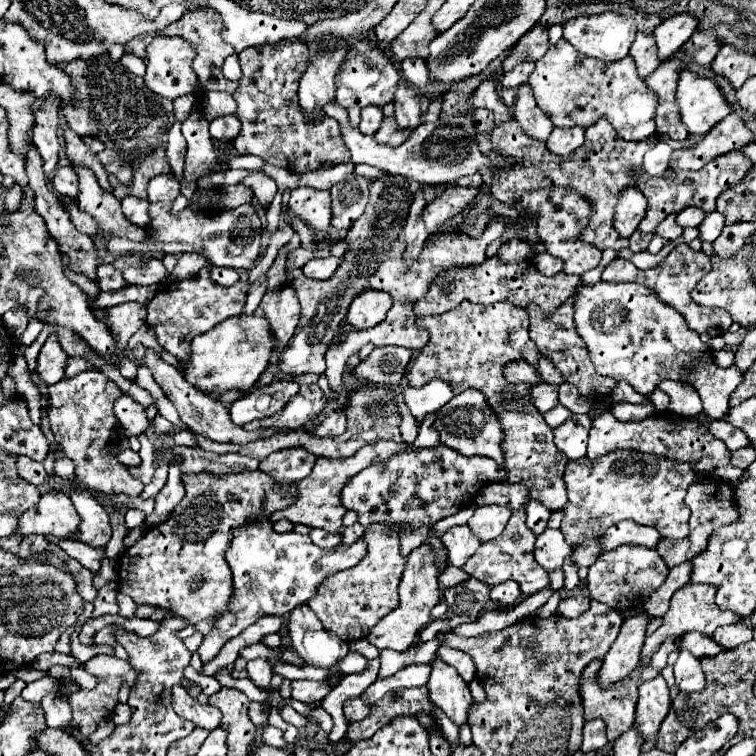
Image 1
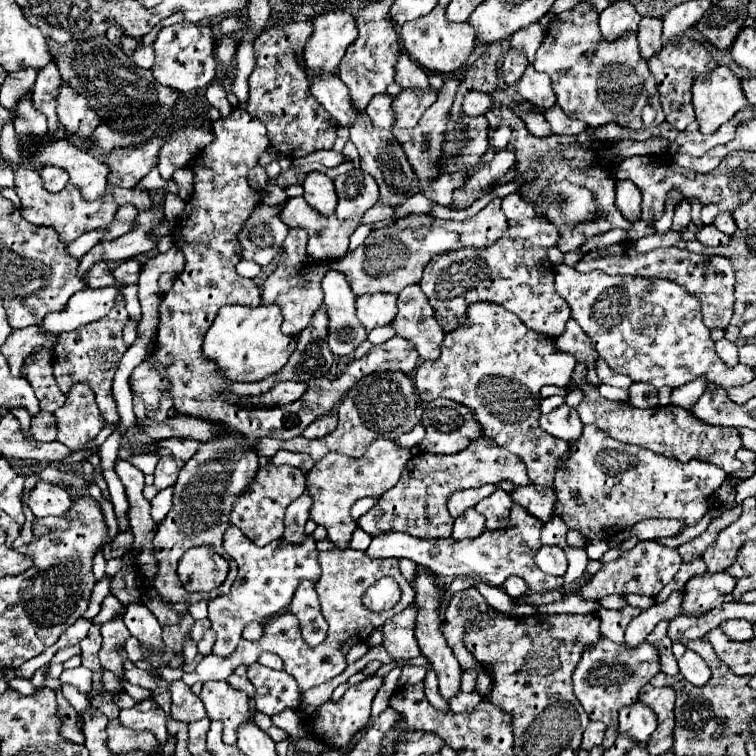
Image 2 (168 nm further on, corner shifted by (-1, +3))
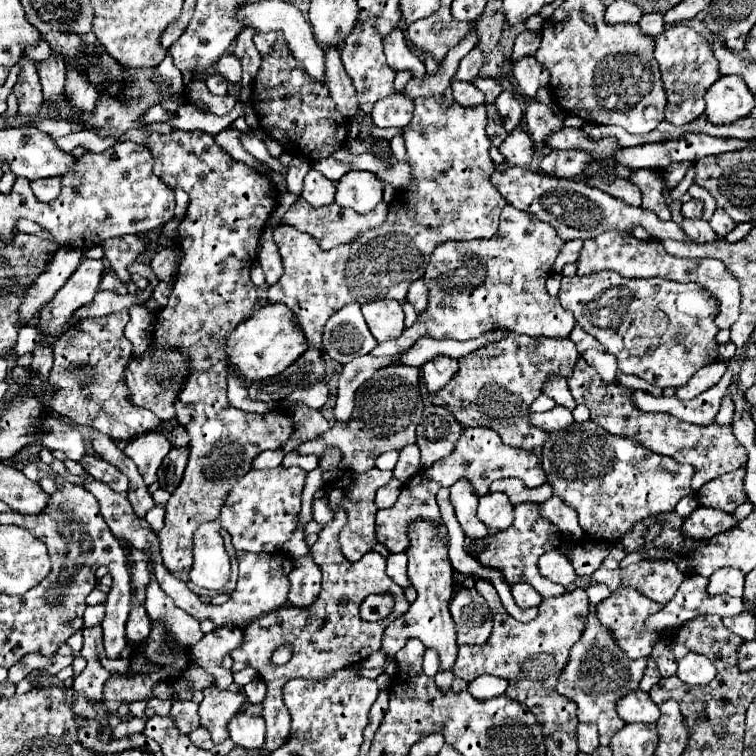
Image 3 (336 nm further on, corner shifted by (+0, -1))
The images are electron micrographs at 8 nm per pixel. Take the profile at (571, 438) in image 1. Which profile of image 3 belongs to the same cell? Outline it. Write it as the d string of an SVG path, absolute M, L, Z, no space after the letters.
M557 405L553 407L551 411L545 411L545 413L529 413L529 423L551 433L551 431L561 431L561 429L567 429L571 423L573 423L573 415L569 409Z

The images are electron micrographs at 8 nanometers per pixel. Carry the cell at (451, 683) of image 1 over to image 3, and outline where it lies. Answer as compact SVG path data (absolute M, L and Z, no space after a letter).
M413 521L409 525L409 579L417 589L417 599L411 603L409 611L403 613L399 619L389 623L385 629L381 651L385 655L395 655L409 639L419 639L425 647L437 649L441 655L441 669L451 669L457 657L457 629L449 613L449 603L453 597L453 565L447 553L449 543L439 537L435 521Z

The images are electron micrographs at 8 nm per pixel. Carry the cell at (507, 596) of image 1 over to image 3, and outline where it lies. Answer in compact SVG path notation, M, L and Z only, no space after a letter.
M517 583L511 587L511 593L515 597L515 603L521 607L521 609L529 609L529 607L537 607L541 603L541 595L531 587L531 585L525 585L525 583Z

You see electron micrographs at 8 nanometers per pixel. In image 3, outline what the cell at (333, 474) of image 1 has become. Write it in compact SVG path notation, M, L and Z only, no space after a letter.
M371 469L369 473L349 473L347 471L339 481L335 481L333 485L327 487L331 509L343 507L347 511L347 515L349 515L347 525L341 531L339 541L341 541L343 555L351 563L359 561L365 553L373 551L373 547L377 545L377 537L375 537L375 513L377 513L377 507L375 507L375 491L379 487L383 487L389 481L389 477L391 477L389 471L379 471L379 469Z

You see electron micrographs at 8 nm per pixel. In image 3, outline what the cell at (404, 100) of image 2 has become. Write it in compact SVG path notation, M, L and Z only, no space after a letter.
M475 25L471 29L471 33L461 39L457 45L453 45L449 49L449 53L445 55L445 59L439 63L437 73L425 75L425 77L413 77L407 85L405 85L405 95L409 99L417 99L417 97L433 97L433 95L443 95L445 89L451 85L453 75L457 73L459 61L479 43L479 35L475 31Z

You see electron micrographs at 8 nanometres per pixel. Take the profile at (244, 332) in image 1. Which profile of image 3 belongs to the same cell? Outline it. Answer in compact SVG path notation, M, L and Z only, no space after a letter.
M267 303L259 307L249 319L239 323L225 343L225 353L235 373L249 381L273 377L295 363L307 349L309 341L301 333L301 327L293 321L295 315L287 305Z

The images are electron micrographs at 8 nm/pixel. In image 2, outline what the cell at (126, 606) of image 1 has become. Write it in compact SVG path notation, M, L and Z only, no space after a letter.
M108 595L106 599L104 599L104 603L102 603L102 609L100 609L100 613L94 617L94 623L106 623L108 619L114 619L114 617L118 617L118 615L122 615L124 613L124 605L114 597L114 595Z

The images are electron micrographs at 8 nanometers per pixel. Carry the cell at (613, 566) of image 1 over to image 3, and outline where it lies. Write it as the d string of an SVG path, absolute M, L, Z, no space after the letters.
M639 561L621 569L623 585L635 587L649 599L667 605L683 583L685 575L673 565L673 561Z

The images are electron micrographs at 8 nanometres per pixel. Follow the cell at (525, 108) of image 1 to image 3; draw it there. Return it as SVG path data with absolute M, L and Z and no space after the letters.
M527 55L527 57L519 59L513 67L513 73L515 73L515 79L517 79L521 91L531 99L535 97L535 93L541 85L549 83L549 71L535 59L535 55Z

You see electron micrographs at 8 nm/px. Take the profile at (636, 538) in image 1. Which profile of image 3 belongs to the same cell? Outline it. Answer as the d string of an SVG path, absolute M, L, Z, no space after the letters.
M697 507L687 519L685 519L685 535L689 537L699 537L699 539L709 539L717 533L729 531L739 523L739 519L731 513L719 511L719 509L709 509L709 507Z

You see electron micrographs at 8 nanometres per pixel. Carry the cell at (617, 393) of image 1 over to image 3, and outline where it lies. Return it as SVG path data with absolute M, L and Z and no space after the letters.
M589 349L587 353L581 353L581 357L587 361L587 365L591 365L603 381L615 381L617 377L617 361L611 353L605 351L597 351L597 349Z

